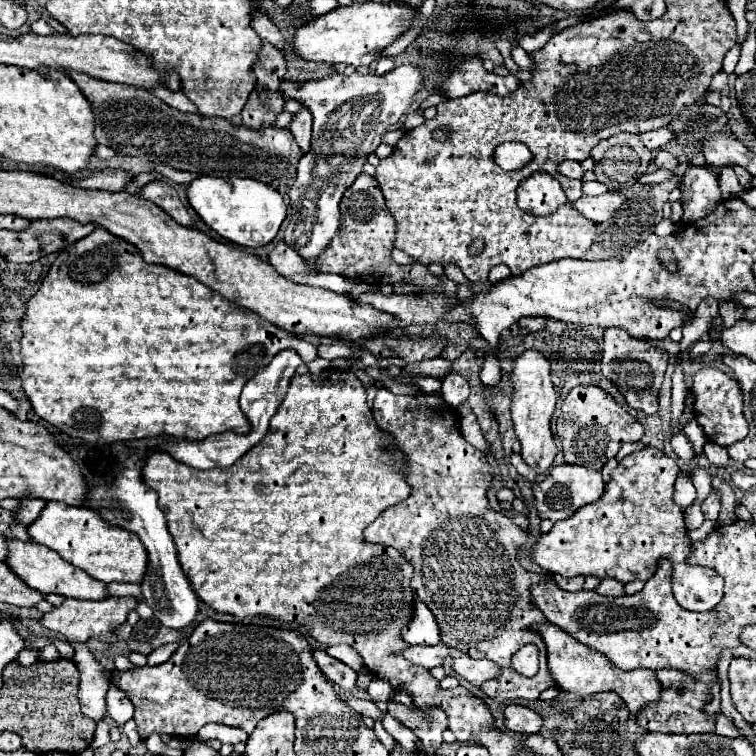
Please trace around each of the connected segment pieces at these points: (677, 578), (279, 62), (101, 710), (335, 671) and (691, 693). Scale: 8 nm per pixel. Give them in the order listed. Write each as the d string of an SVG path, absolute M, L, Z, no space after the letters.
M648 446L632 452L612 470L602 500L586 504L570 520L554 524L548 534L534 542L528 558L548 574L604 578L596 588L602 596L624 596L626 582L650 580L656 572L656 560L666 558L672 562L672 590L678 604L694 612L712 610L722 600L724 584L718 574L716 582L706 582L706 574L700 574L698 566L686 564L690 538L686 538L684 512L672 500L678 472L680 468L674 458L662 450Z
M262 40L258 62L252 66L252 72L256 74L256 86L242 110L244 126L270 126L284 108L284 96L278 92L278 84L286 76L286 60L278 48Z
M80 644L74 648L76 656L74 656L74 664L80 670L80 706L82 706L82 714L86 714L92 720L102 720L106 716L106 692L110 688L108 682L108 670L104 670L94 654L86 648L86 644Z
M314 650L314 660L322 674L326 676L326 680L338 684L344 692L350 692L356 686L356 672L350 666L328 656L324 650Z
M674 668L656 670L660 682L660 696L656 702L644 706L638 712L638 724L650 732L666 734L690 734L690 732L714 732L716 714L720 714L720 680L718 672L706 672L692 676L690 672L678 672Z

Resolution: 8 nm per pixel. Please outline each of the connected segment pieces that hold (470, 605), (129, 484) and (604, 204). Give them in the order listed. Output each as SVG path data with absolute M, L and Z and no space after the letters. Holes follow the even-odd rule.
M380 386L374 398L372 412L378 428L382 432L388 432L394 438L396 450L406 456L404 474L412 492L406 500L386 508L364 530L364 540L396 548L402 558L412 564L414 576L410 580L410 588L432 610L440 628L440 638L446 646L456 648L470 658L488 658L500 666L500 674L480 686L488 698L496 702L536 700L540 692L550 688L554 682L550 682L550 674L546 672L546 646L536 632L530 632L530 624L546 622L546 618L538 608L534 608L534 604L530 604L528 588L530 584L548 576L532 574L520 566L518 552L520 546L528 542L528 532L514 526L508 516L490 508L486 492L494 484L494 478L486 454L462 438L458 412L448 406L440 394L422 392L420 396L396 396ZM524 644L534 644L540 652L540 672L532 678L518 674L510 666L512 654Z
M144 460L136 462L136 466L130 470L122 470L114 478L112 484L92 486L86 492L82 506L88 510L94 510L104 522L124 528L142 540L142 544L148 552L148 568L140 582L142 598L154 610L154 616L160 624L164 624L166 628L172 628L172 630L184 630L186 626L190 626L196 620L198 598L192 592L190 582L178 564L174 540L166 528L164 512L156 504L158 494L142 482L142 462Z
M606 192L600 196L586 196L582 194L572 206L578 210L584 218L588 218L594 224L602 224L608 218L614 216L614 212L624 204L624 198L620 192Z

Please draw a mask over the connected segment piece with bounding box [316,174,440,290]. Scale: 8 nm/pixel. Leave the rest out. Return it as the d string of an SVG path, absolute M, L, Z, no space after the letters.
M360 174L358 180L344 192L340 200L342 208L342 220L340 228L330 240L330 246L320 254L318 258L318 270L320 272L330 272L330 274L340 274L356 282L366 282L366 284L394 284L394 282L416 282L422 290L430 290L436 286L440 280L430 272L430 270L414 270L416 266L398 266L392 260L392 242L396 236L396 222L392 214L386 208L384 196L378 188L376 178Z

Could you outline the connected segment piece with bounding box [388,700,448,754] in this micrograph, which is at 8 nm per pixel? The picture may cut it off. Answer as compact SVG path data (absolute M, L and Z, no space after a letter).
M390 700L388 712L416 734L416 738L422 742L424 752L434 754L440 748L442 732L448 729L448 718L440 707L433 706L423 711L417 707L406 708L401 703Z

